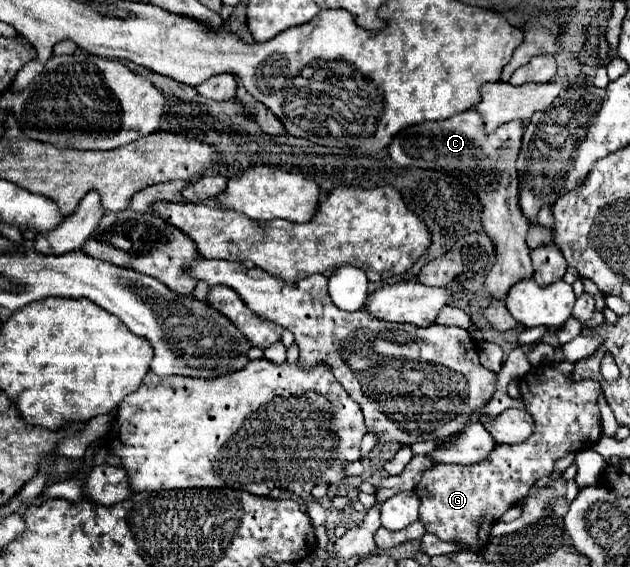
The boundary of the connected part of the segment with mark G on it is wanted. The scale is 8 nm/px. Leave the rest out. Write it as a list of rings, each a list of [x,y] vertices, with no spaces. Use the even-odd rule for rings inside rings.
[[[541,362],[533,366],[519,384],[519,394],[533,418],[533,434],[521,442],[521,444],[495,444],[491,454],[471,466],[457,466],[457,464],[435,464],[431,466],[421,482],[417,484],[415,492],[421,500],[421,514],[419,518],[425,524],[425,530],[429,534],[439,536],[441,540],[461,540],[465,542],[465,550],[483,550],[491,532],[491,526],[501,518],[505,510],[515,506],[519,500],[523,500],[531,488],[531,484],[541,478],[549,476],[555,468],[555,462],[563,458],[565,454],[593,448],[595,442],[601,438],[601,416],[599,416],[599,404],[597,404],[597,394],[599,394],[601,384],[597,380],[583,380],[583,382],[573,382],[559,370],[553,370],[551,364]]]

